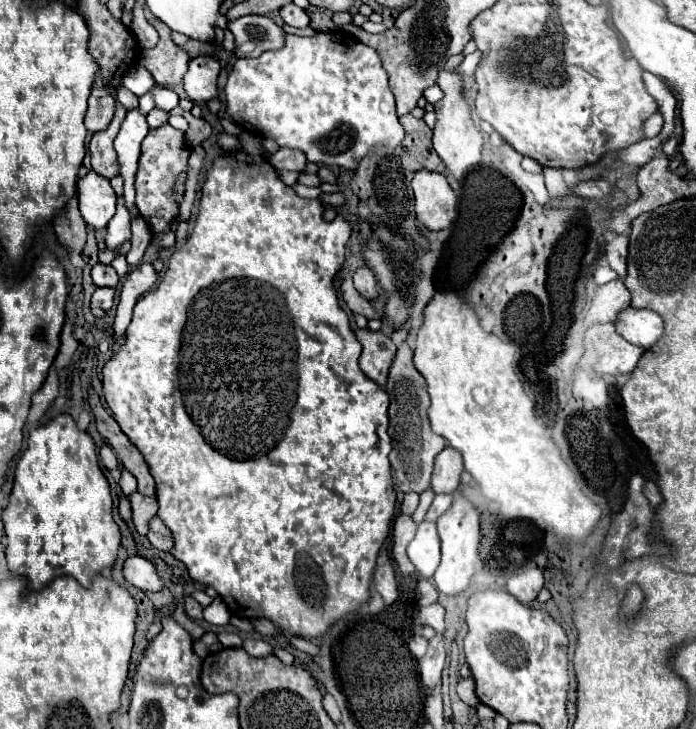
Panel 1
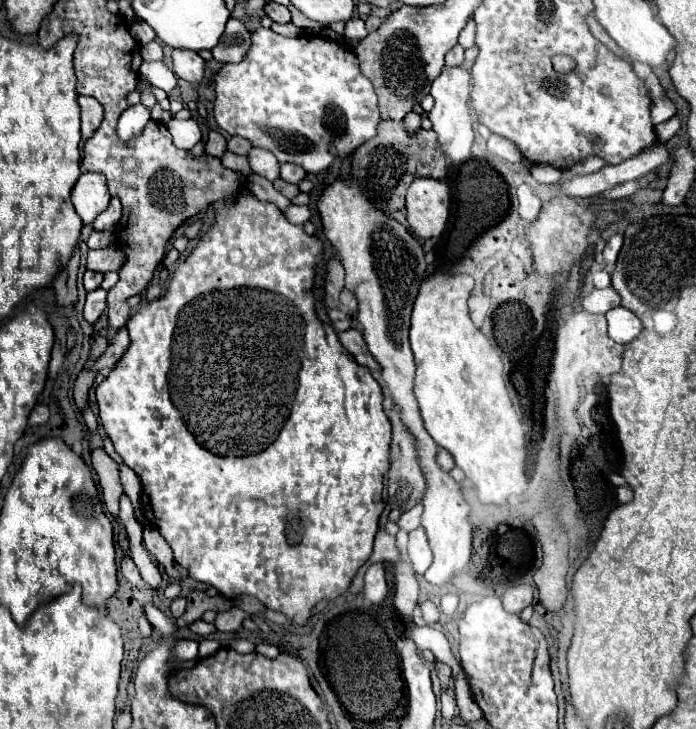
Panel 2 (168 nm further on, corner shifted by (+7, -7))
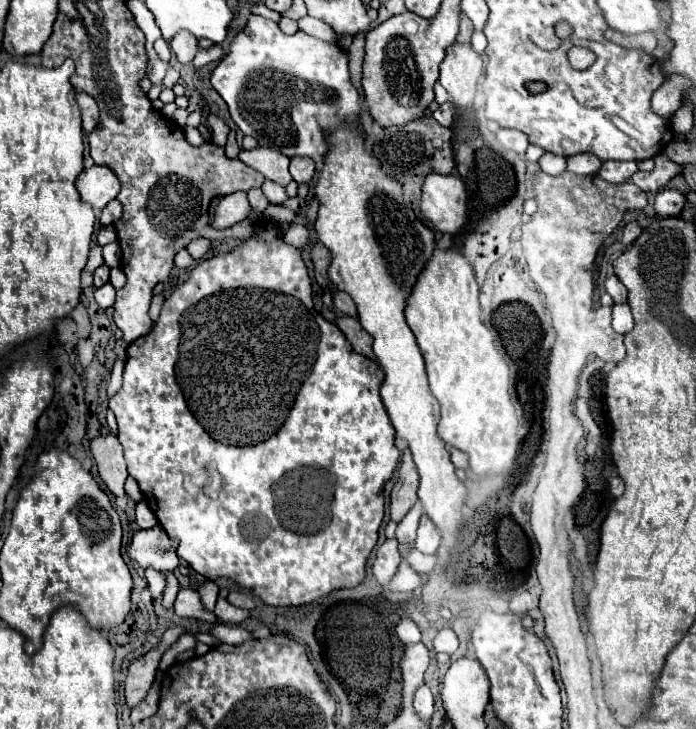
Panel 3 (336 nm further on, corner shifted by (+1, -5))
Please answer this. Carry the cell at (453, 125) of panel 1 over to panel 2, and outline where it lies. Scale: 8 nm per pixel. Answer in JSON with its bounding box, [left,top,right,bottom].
[428,66,474,164]

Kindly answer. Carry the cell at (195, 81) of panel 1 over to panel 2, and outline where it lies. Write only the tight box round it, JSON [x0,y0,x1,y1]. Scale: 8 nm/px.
[172,50,206,86]

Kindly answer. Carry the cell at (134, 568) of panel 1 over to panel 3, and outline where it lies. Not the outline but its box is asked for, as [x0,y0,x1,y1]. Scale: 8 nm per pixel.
[130,524,178,572]

